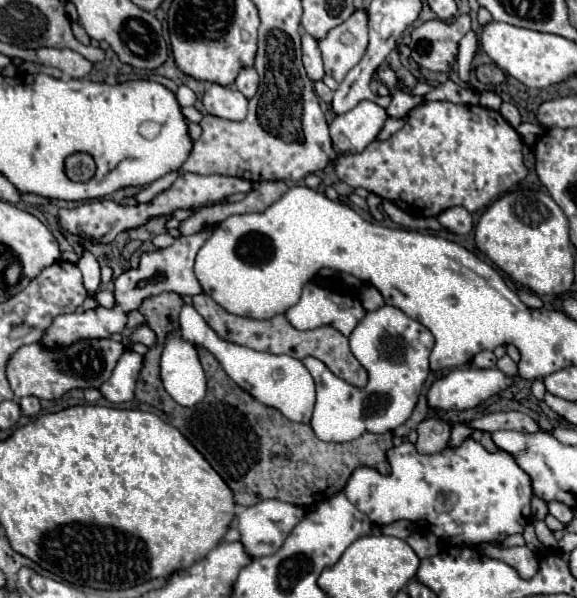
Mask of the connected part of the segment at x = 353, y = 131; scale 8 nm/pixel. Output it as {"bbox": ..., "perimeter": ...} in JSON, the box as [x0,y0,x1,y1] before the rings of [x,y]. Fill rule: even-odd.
{"bbox":[330,102,386,154],"perimeter":[[[360,102],[350,112],[336,116],[330,124],[332,148],[336,154],[362,152],[386,122],[386,110],[376,102]]]}

